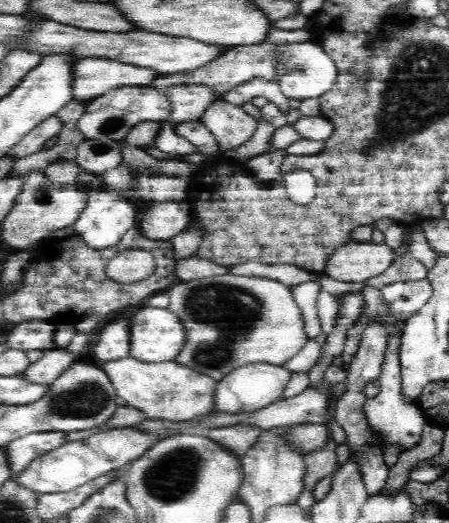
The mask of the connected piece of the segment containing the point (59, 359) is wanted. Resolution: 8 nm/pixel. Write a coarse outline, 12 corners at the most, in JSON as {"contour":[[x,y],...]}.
{"contour":[[62,347],[46,349],[25,367],[30,383],[51,384],[76,355]]}

